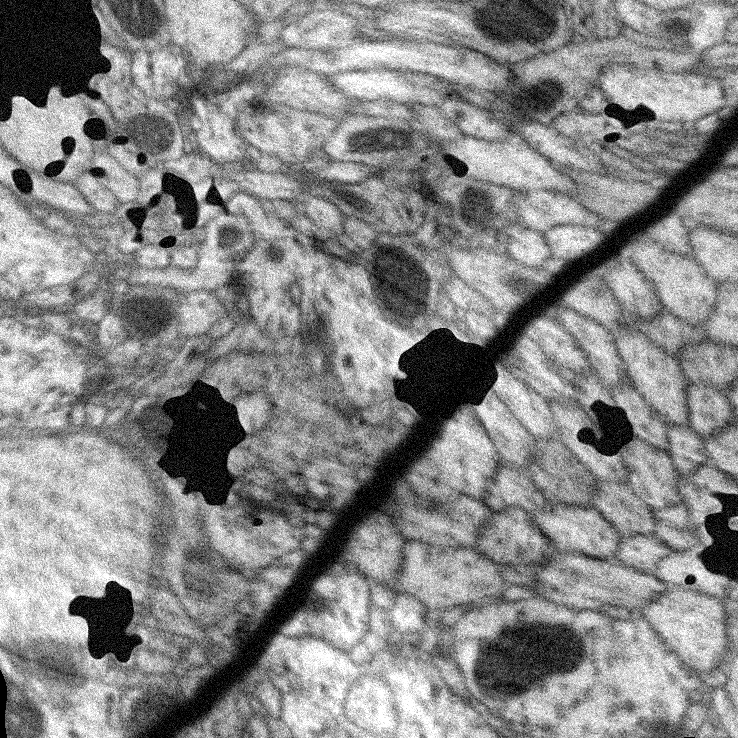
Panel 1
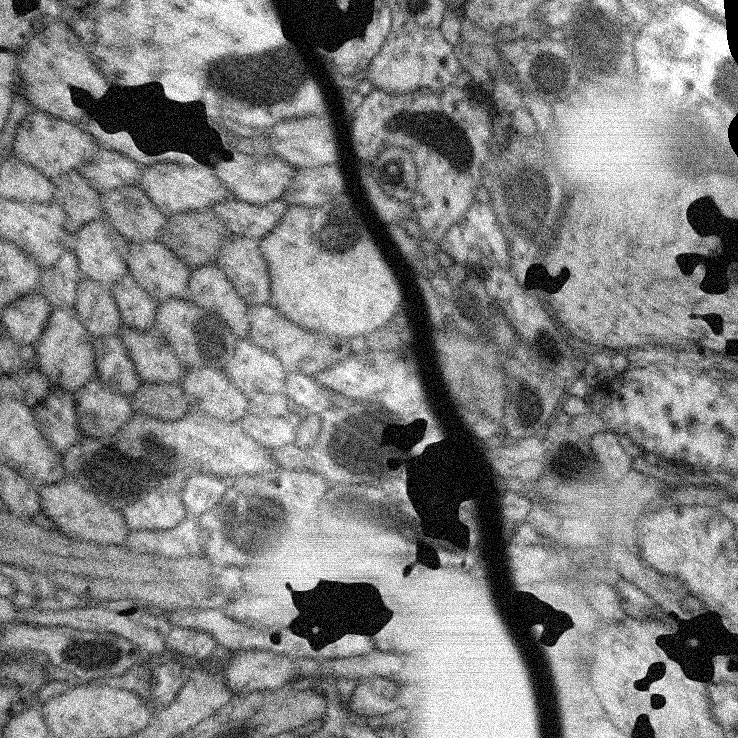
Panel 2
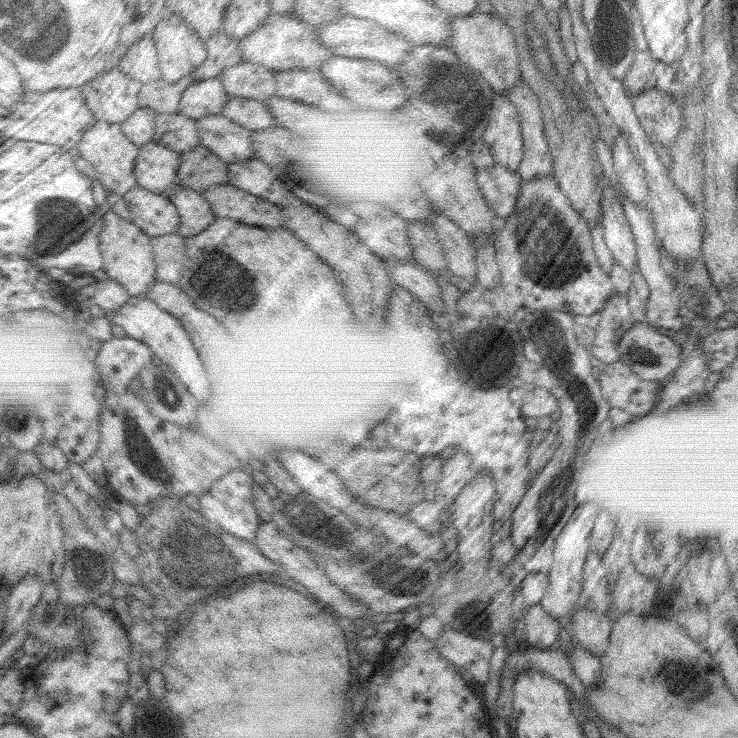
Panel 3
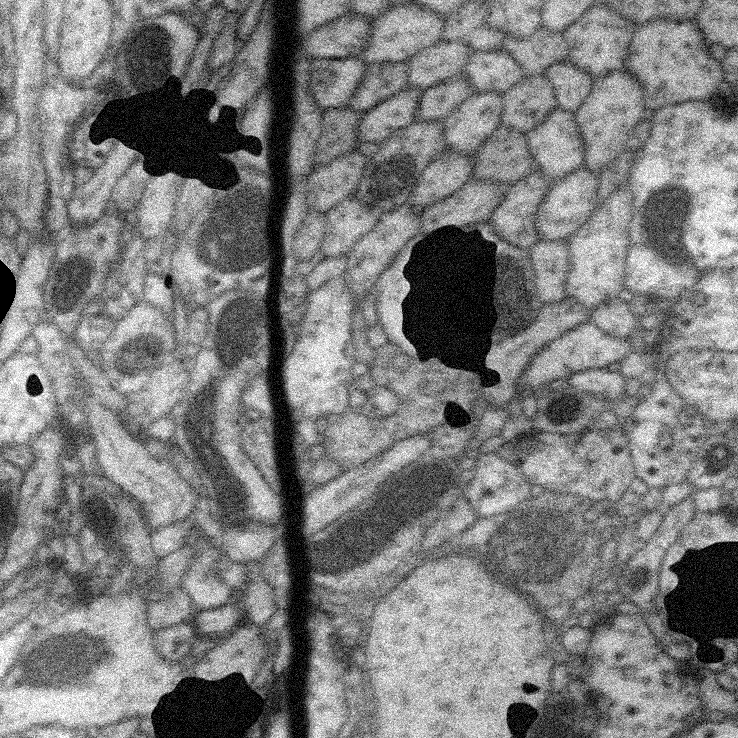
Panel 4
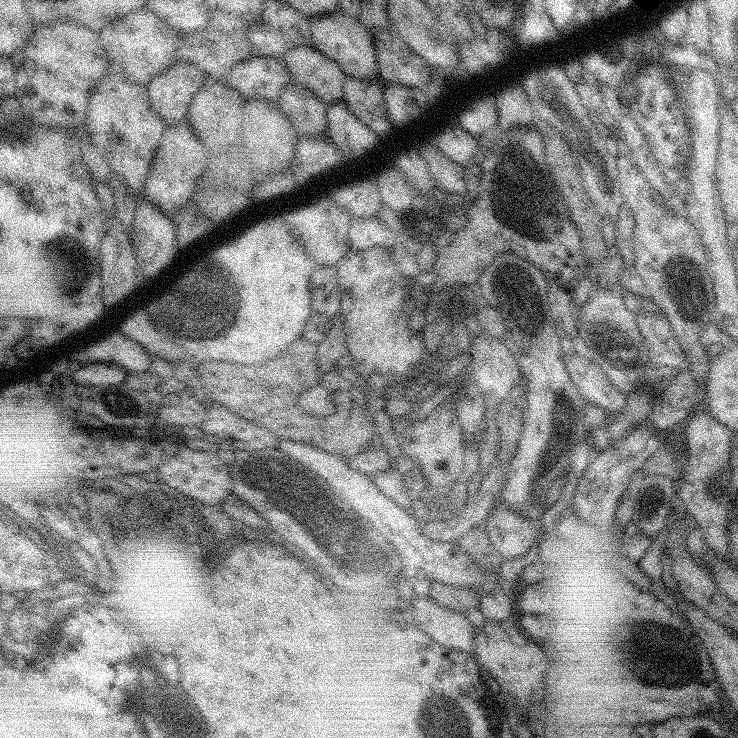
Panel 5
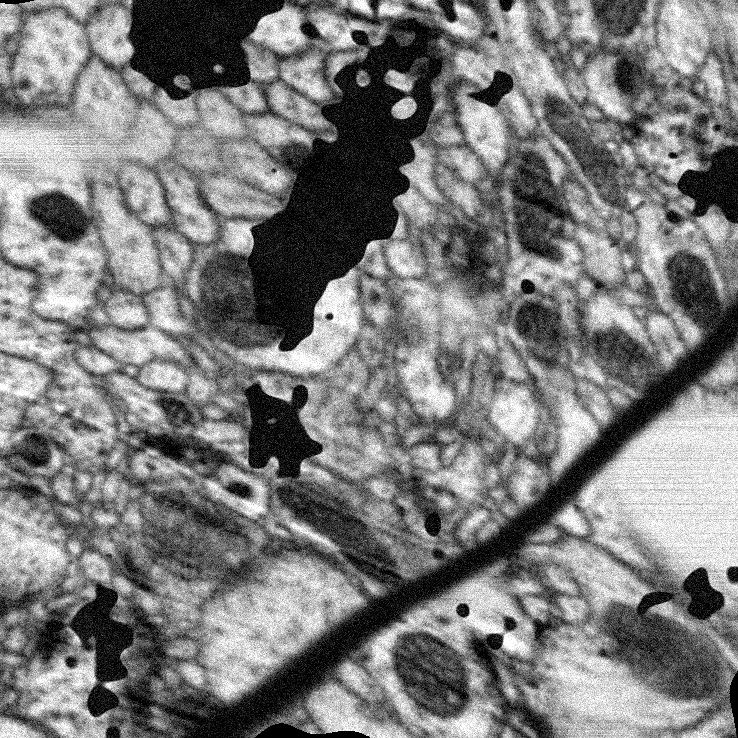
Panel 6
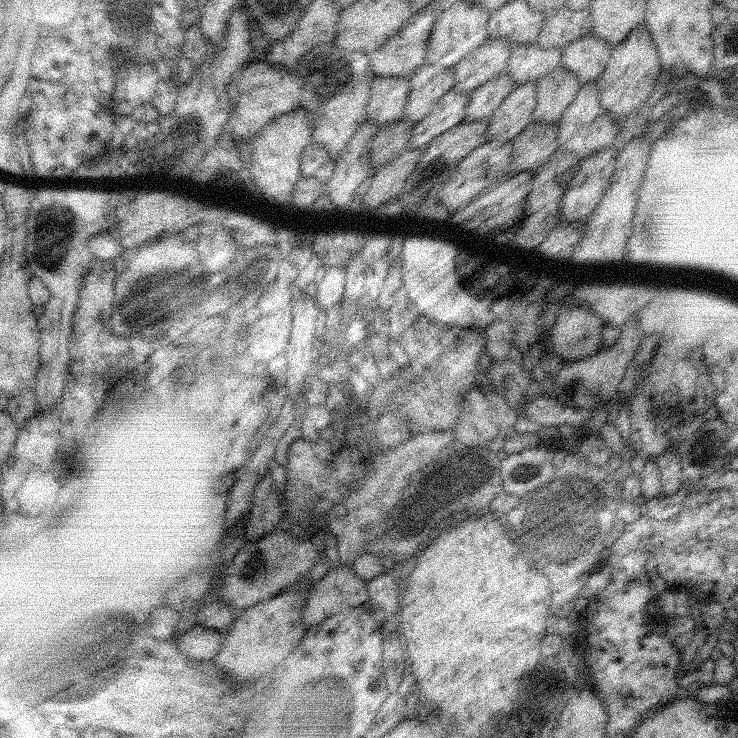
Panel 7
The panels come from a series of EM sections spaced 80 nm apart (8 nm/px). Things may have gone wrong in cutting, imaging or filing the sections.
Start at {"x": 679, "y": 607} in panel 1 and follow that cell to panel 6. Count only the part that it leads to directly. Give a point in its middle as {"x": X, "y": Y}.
{"x": 54, "y": 49}

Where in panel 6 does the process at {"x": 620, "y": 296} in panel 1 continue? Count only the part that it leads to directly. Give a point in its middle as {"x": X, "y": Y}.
{"x": 333, "y": 30}

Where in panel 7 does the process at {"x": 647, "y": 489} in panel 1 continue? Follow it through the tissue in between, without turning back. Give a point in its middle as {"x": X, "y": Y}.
{"x": 525, "y": 65}

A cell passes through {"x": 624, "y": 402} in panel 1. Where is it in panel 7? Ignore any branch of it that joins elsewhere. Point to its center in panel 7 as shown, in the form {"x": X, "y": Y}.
{"x": 492, "y": 58}

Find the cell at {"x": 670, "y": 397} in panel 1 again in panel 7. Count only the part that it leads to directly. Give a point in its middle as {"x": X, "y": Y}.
{"x": 461, "y": 29}

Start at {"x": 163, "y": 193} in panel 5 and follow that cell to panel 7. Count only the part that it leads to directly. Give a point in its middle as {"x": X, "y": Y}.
{"x": 579, "y": 125}

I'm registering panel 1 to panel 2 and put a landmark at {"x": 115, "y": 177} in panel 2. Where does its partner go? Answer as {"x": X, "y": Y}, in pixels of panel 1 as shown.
{"x": 652, "y": 547}

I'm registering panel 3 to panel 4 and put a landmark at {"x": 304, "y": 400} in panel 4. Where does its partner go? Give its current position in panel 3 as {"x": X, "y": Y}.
{"x": 447, "y": 427}

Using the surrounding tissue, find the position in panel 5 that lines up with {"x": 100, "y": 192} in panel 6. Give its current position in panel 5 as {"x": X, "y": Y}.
{"x": 107, "y": 229}

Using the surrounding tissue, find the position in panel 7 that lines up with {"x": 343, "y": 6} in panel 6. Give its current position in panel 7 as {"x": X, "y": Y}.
{"x": 392, "y": 37}

